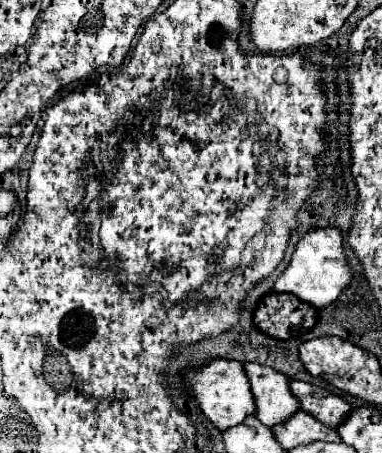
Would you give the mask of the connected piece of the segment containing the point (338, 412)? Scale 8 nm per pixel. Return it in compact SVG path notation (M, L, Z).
M291 379L289 385L293 389L295 399L301 403L301 409L313 415L315 419L319 419L321 423L325 423L327 427L335 429L351 411L351 405L347 401L317 385L295 381L295 379Z

